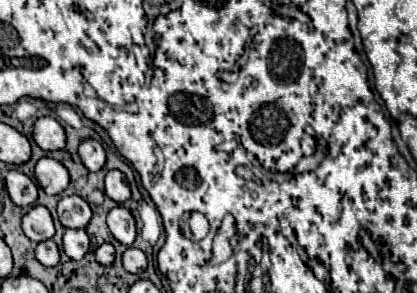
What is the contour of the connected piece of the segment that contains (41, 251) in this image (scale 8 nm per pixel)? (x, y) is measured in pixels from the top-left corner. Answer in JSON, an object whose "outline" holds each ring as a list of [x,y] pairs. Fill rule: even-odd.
{"outline":[[[52,239],[38,243],[38,245],[34,247],[34,253],[36,253],[36,259],[38,259],[42,265],[46,265],[46,267],[54,267],[54,265],[58,265],[58,261],[60,261],[58,247],[56,247],[56,243],[54,243]]]}

